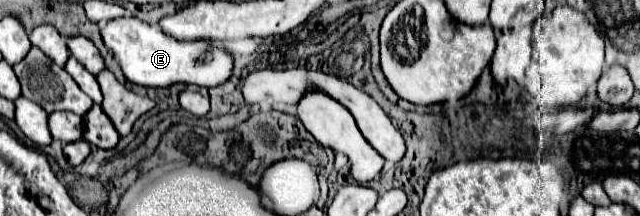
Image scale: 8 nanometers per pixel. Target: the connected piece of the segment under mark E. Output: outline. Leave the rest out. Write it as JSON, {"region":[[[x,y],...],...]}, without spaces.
{"region":[[[118,17],[106,23],[106,27],[100,29],[104,45],[114,53],[118,59],[124,75],[128,81],[144,87],[168,87],[172,83],[196,83],[202,87],[214,87],[222,85],[232,75],[232,57],[224,49],[210,47],[208,41],[176,41],[162,33],[158,27],[152,27],[140,19],[134,17]]]}

